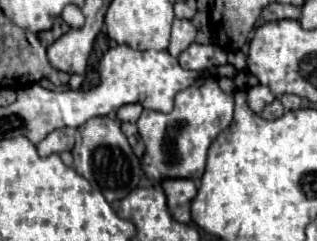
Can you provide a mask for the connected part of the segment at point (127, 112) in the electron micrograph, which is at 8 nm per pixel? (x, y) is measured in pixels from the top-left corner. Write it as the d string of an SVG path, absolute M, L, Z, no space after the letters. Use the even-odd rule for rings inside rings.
M124 105L116 111L116 117L118 121L130 121L130 123L136 123L138 117L142 113L142 105Z

